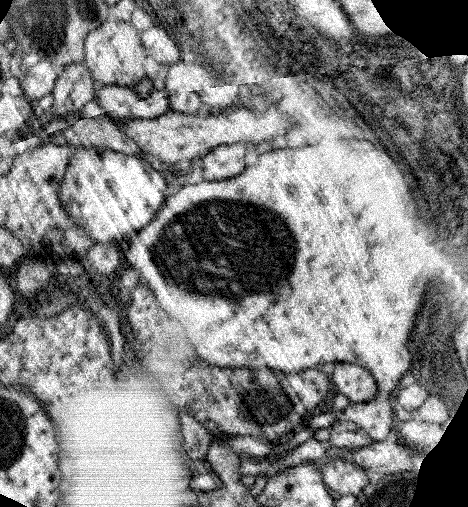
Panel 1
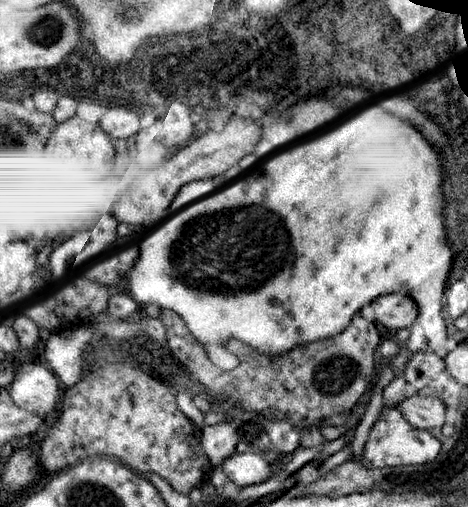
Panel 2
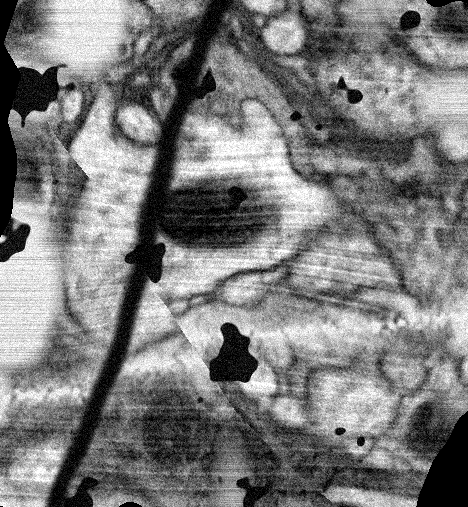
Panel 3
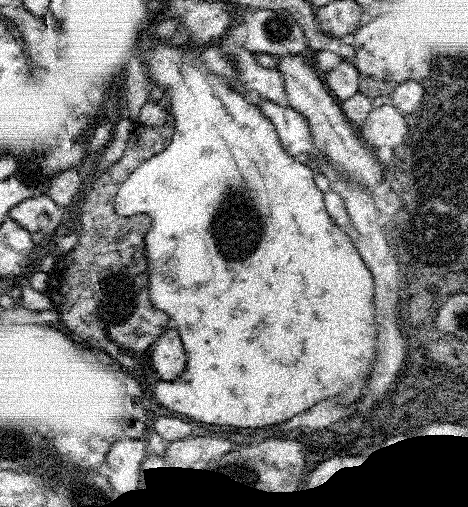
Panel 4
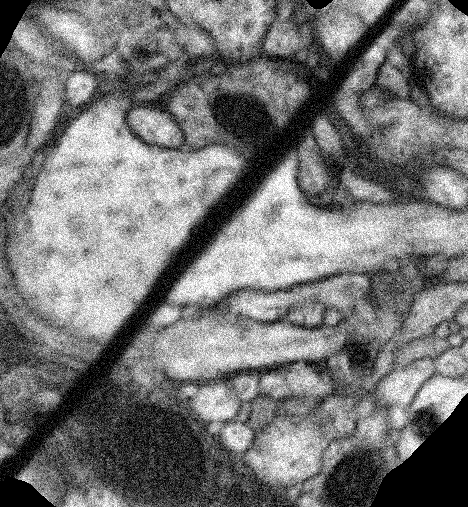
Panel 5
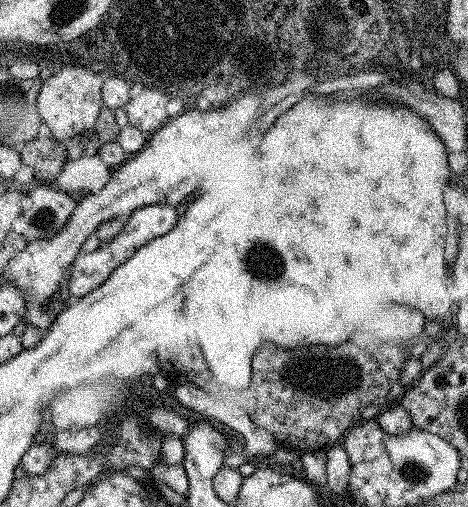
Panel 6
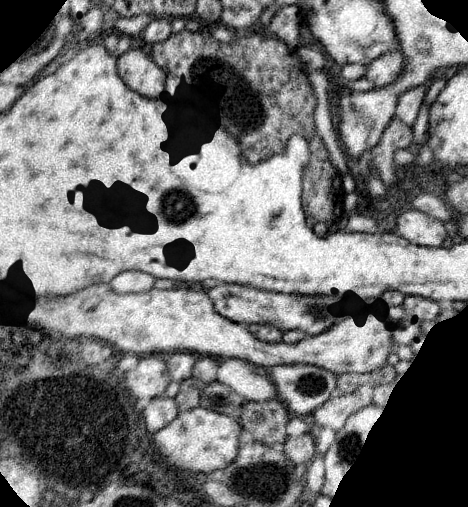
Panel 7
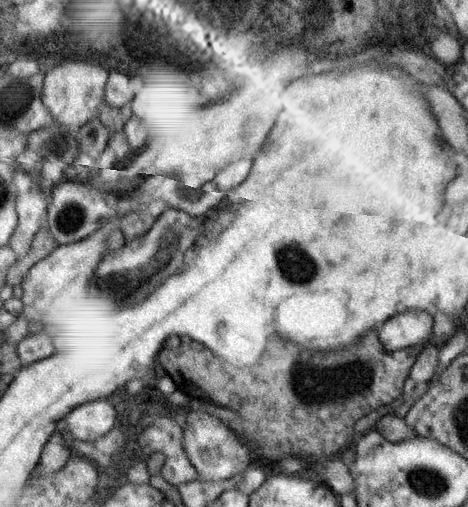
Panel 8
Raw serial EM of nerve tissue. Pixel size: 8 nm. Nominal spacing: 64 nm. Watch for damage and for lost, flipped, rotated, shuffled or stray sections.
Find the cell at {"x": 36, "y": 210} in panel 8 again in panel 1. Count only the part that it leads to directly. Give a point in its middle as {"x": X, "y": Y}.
{"x": 8, "y": 115}

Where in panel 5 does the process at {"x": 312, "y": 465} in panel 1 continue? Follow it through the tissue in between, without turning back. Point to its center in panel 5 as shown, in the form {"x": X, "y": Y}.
{"x": 236, "y": 13}

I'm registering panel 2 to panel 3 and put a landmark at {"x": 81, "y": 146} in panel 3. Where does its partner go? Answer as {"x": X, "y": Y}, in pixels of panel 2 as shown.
{"x": 440, "y": 262}

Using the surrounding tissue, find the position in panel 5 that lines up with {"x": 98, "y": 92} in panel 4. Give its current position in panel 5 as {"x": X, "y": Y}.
{"x": 380, "y": 157}

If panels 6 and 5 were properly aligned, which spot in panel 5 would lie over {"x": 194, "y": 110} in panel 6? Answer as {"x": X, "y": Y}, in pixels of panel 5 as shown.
{"x": 170, "y": 379}

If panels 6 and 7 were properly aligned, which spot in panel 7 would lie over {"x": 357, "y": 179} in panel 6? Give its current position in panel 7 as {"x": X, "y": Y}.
{"x": 45, "y": 197}

